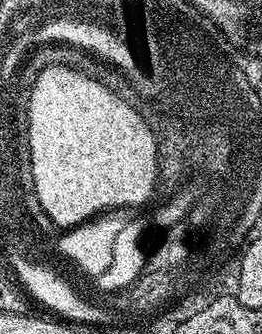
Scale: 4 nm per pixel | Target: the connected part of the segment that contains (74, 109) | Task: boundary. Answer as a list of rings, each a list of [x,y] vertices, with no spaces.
[[[49,72],[43,73],[39,79],[39,87],[35,93],[35,106],[33,115],[31,115],[31,139],[35,146],[33,152],[33,161],[37,164],[37,171],[34,172],[34,179],[37,180],[37,200],[40,201],[41,208],[49,216],[56,228],[72,228],[79,226],[83,222],[95,219],[100,215],[106,215],[108,212],[123,212],[128,208],[139,208],[135,206],[143,206],[157,194],[157,168],[153,160],[153,147],[151,147],[150,136],[145,136],[143,131],[143,122],[135,119],[135,114],[129,113],[127,110],[127,102],[124,97],[113,95],[107,90],[96,88],[95,82],[87,82],[79,79],[75,74],[66,74],[65,72]]]

